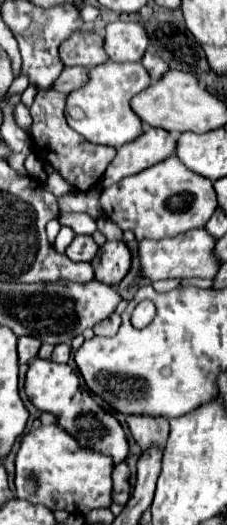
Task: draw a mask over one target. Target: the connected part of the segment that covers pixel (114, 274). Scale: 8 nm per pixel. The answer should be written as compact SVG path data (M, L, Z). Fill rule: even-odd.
M105 241L91 261L95 279L107 285L117 285L131 267L131 253L123 241Z

